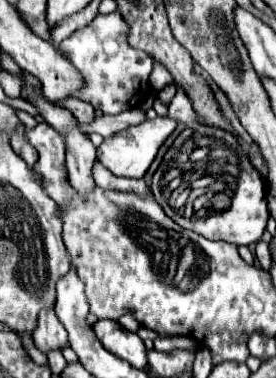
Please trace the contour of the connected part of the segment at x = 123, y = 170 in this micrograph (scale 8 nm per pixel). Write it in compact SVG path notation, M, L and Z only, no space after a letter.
M155 117L155 119L147 119L141 125L129 127L121 133L117 133L111 139L105 139L101 143L101 147L97 149L99 161L105 163L105 167L115 173L115 175L123 175L123 177L143 177L149 169L149 165L153 163L159 147L165 143L165 139L177 129L177 121L171 117Z

